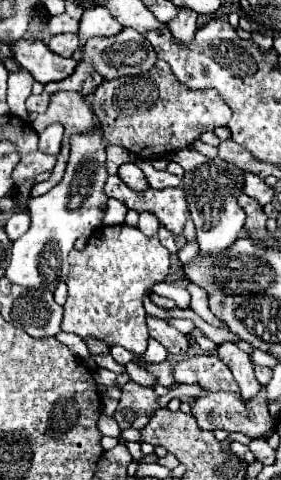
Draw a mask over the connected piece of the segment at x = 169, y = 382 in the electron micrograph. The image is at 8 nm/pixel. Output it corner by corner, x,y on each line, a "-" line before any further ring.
165,360
165,362
159,362
159,364
147,364
147,368
149,368
151,374
157,376
157,384
171,388
175,384
173,364
175,364
175,360

